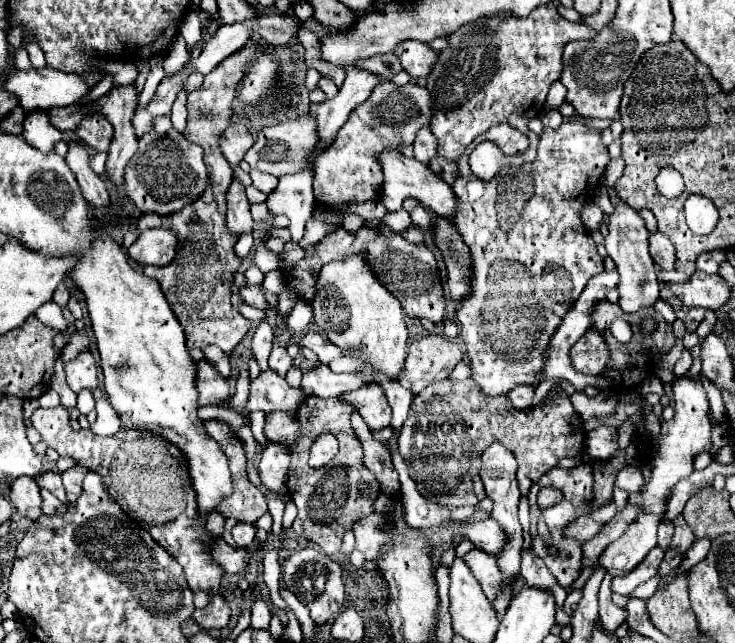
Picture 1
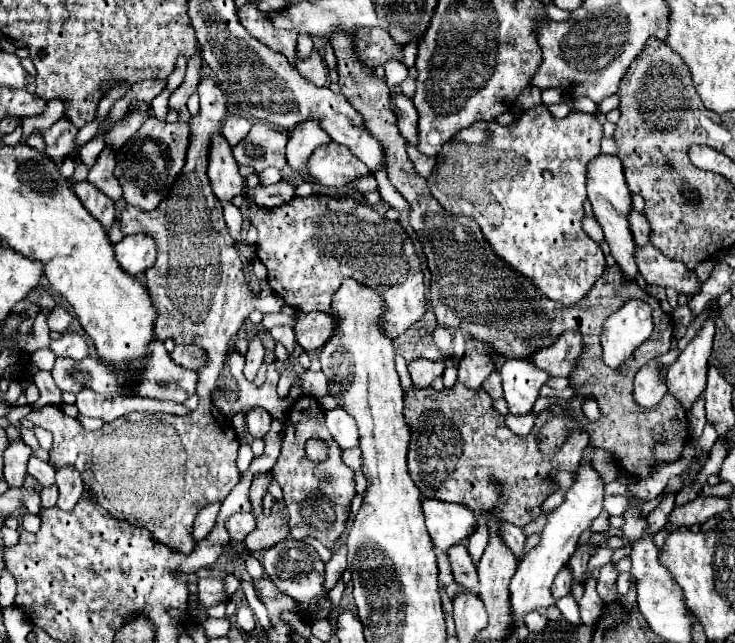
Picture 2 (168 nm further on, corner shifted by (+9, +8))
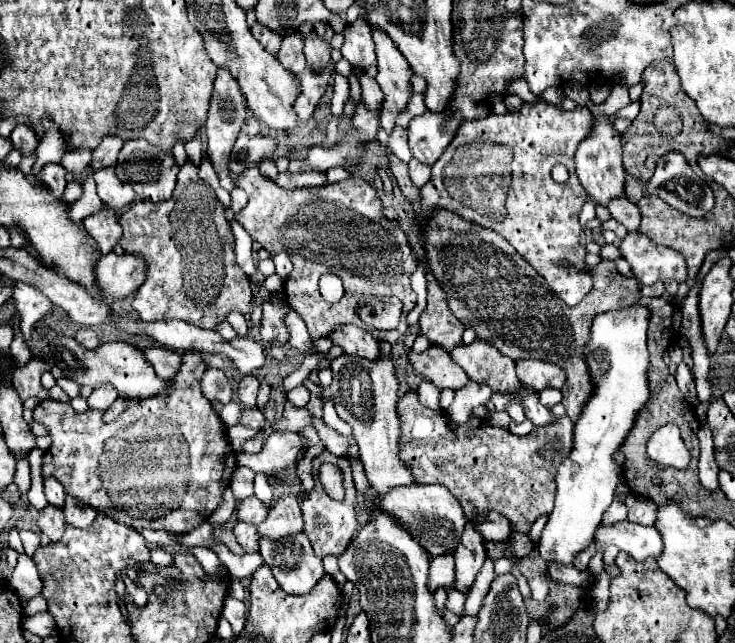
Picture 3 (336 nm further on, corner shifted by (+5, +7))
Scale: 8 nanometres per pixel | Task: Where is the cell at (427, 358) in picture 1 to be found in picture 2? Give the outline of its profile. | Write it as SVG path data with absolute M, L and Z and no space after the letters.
M415 360L413 364L409 364L411 380L419 388L427 388L437 376L443 374L443 370L445 370L444 360Z

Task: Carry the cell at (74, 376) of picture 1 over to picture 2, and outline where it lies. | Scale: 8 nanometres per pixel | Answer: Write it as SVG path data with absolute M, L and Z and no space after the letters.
M65 332L61 340L53 340L49 348L55 352L55 356L71 356L75 360L83 360L89 354L89 346L83 336Z

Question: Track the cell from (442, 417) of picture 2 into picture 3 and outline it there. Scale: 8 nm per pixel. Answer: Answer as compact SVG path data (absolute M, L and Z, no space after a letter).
M409 389L399 399L399 415L401 415L401 457L413 469L413 477L417 483L441 483L445 485L461 503L465 517L471 519L469 531L463 531L461 541L455 549L455 569L457 581L455 587L465 591L473 585L475 575L483 567L487 557L485 541L481 533L477 533L473 521L477 517L485 517L485 513L497 511L507 517L515 531L529 533L531 525L539 515L549 515L553 509L553 493L557 493L555 471L557 465L569 455L573 441L569 437L561 439L561 453L545 461L539 457L537 449L549 441L549 435L533 431L525 437L513 435L509 429L495 427L487 419L471 417L465 427L455 425L443 413L441 407L429 409L419 401L417 389Z

